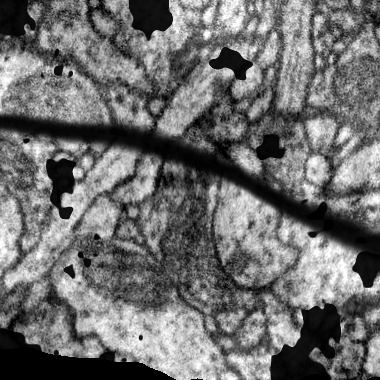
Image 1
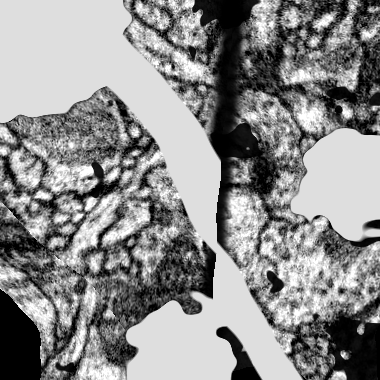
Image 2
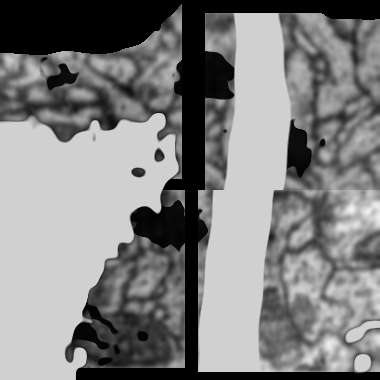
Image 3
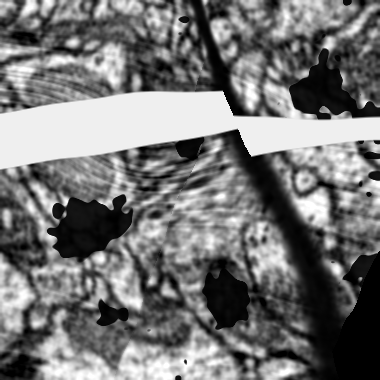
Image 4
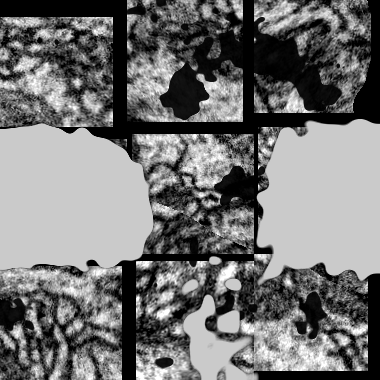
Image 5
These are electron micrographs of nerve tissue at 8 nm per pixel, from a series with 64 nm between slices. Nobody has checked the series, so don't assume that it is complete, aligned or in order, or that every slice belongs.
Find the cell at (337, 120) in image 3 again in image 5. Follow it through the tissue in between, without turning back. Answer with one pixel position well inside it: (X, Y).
(65, 311)

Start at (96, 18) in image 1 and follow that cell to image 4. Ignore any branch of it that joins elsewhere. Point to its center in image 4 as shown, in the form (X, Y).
(128, 7)

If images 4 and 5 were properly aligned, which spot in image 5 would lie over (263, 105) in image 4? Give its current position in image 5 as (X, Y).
(100, 369)

